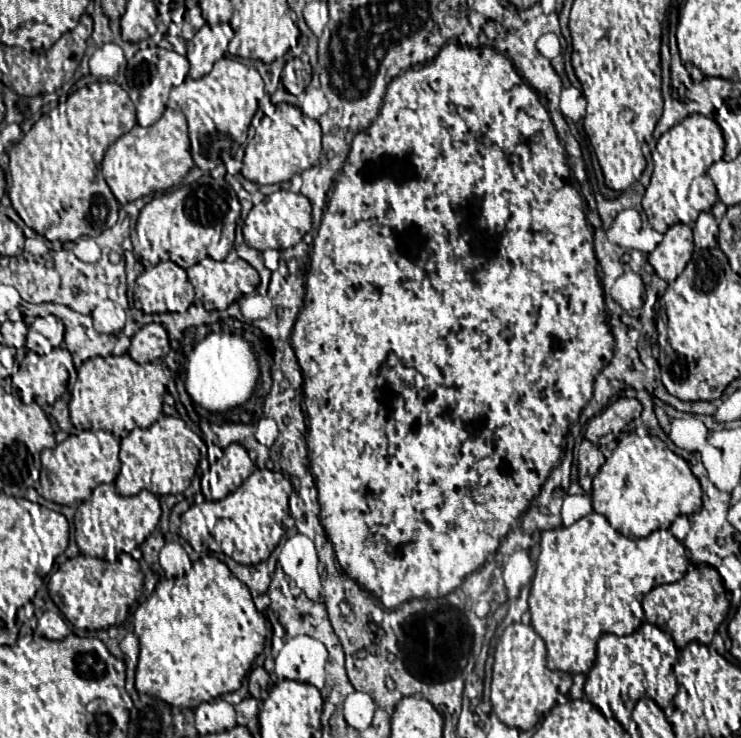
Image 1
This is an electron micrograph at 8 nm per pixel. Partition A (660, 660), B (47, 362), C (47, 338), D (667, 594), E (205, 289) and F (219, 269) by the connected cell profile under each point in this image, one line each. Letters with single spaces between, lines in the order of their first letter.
A
B
C
D
E F

